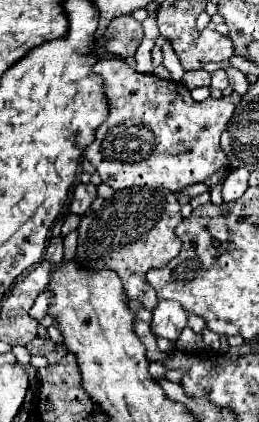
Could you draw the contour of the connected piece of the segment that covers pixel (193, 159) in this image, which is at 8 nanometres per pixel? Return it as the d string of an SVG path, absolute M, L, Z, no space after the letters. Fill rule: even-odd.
M100 59L92 71L104 79L110 113L102 123L106 125L102 145L98 145L96 133L96 139L82 155L96 167L102 183L116 191L126 187L164 187L178 191L202 183L220 168L229 166L220 147L220 135L242 99L238 93L196 103L182 83L142 75L122 59Z

